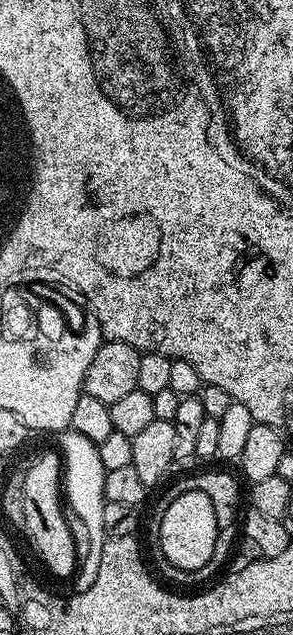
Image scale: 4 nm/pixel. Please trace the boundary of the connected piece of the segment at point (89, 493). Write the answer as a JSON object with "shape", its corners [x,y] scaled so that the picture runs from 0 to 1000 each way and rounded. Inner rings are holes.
{"shape":[[[222,679],[205,683],[201,693],[208,693],[201,718],[215,728],[215,783],[246,813],[253,816],[263,813],[276,819],[276,827],[304,844],[304,866],[294,871],[287,866],[270,883],[270,894],[242,915],[253,921],[246,926],[280,934],[297,931],[297,924],[311,924],[311,918],[324,918],[324,906],[338,906],[338,880],[352,880],[352,855],[362,847],[352,836],[352,798],[362,792],[352,780],[358,737],[338,724],[331,701],[311,698],[311,691],[283,691],[283,685]]]}

